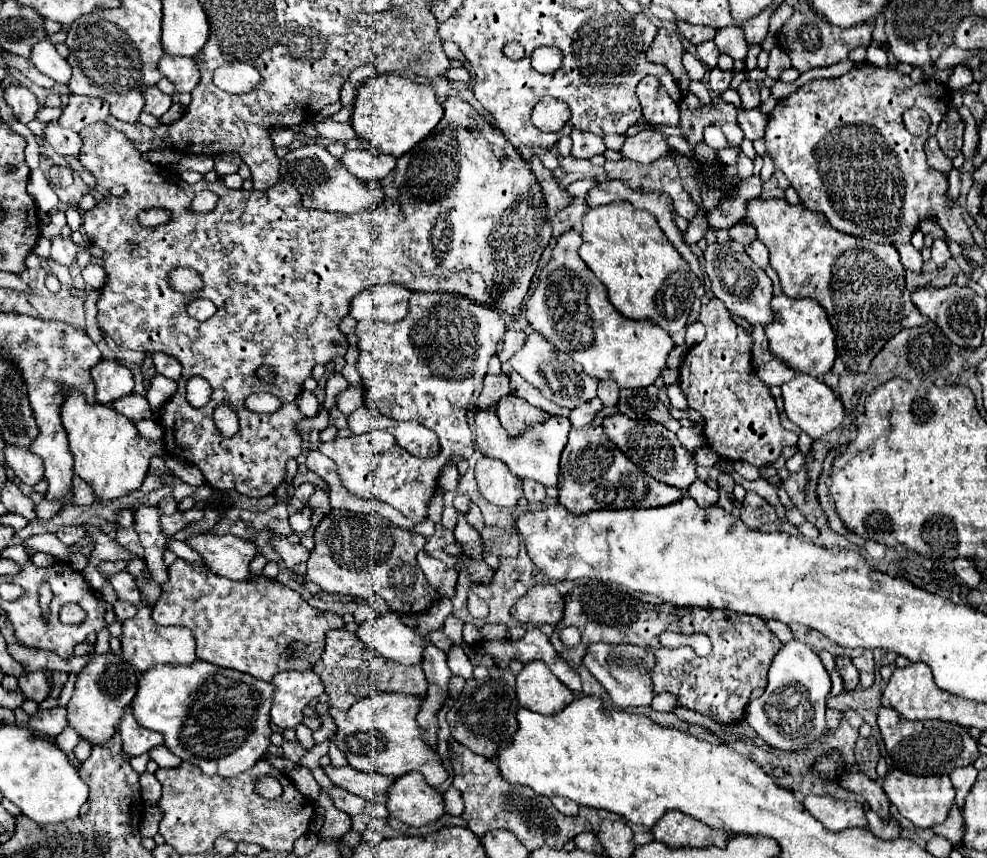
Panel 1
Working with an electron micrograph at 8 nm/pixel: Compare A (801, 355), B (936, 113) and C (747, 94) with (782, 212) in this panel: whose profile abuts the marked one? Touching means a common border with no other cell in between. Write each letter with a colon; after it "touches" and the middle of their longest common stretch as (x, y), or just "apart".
A: touches (825, 313)
B: touches (844, 231)
C: apart

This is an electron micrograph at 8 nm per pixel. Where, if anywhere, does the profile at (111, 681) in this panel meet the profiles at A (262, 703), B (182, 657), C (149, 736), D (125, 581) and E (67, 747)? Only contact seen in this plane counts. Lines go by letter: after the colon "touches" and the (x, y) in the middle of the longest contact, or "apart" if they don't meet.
A: touches (135, 692)
B: touches (129, 665)
C: touches (121, 717)
D: apart
E: touches (75, 731)

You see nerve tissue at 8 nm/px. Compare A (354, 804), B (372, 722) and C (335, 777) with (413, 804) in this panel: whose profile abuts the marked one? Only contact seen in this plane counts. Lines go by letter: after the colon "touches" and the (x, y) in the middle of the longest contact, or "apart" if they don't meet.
A: apart
B: touches (422, 776)
C: touches (387, 790)

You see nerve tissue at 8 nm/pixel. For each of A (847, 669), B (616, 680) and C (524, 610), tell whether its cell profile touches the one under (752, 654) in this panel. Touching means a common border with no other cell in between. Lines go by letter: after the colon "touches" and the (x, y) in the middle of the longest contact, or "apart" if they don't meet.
A: apart
B: touches (630, 644)
C: touches (563, 611)

